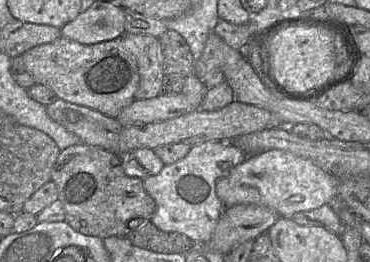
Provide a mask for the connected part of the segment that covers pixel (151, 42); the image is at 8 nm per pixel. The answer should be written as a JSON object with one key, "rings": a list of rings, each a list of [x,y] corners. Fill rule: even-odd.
{"rings":[[[125,33],[122,38],[137,62],[139,85],[134,98],[151,99],[160,95],[164,74],[158,38],[130,33]]]}

